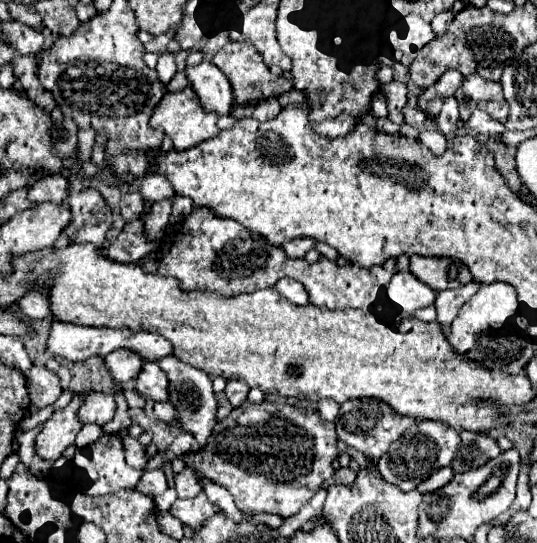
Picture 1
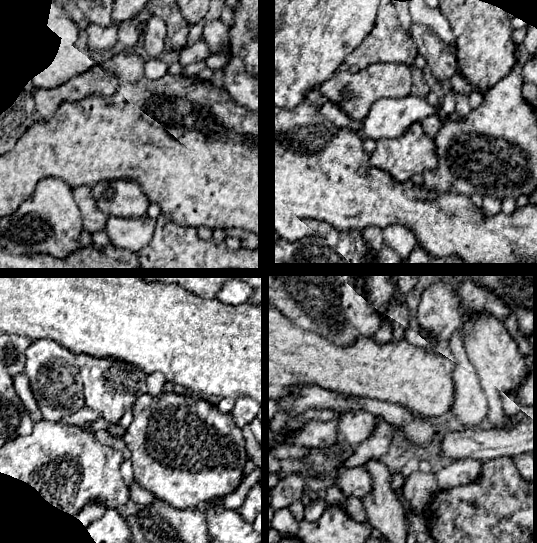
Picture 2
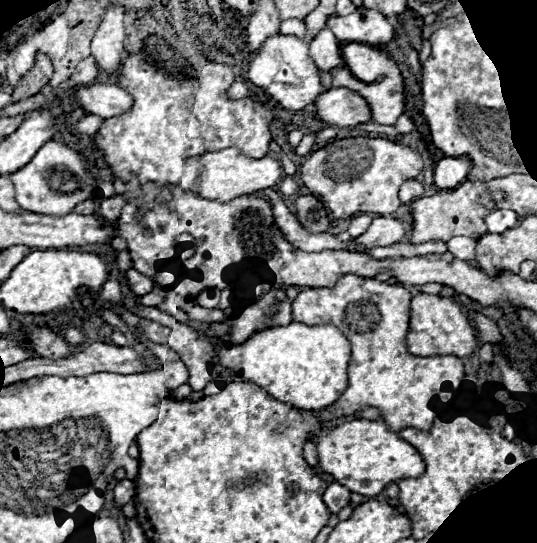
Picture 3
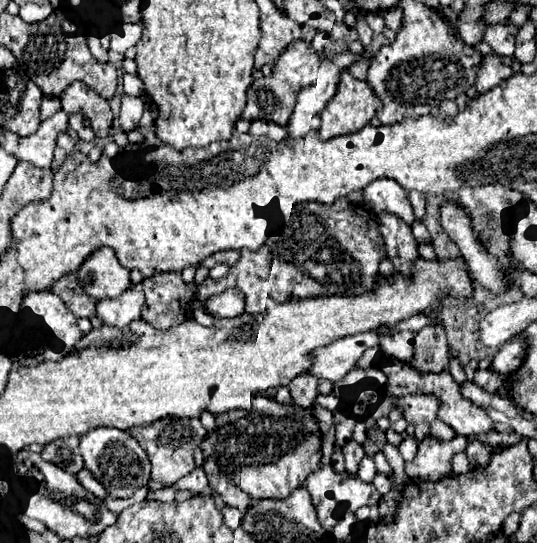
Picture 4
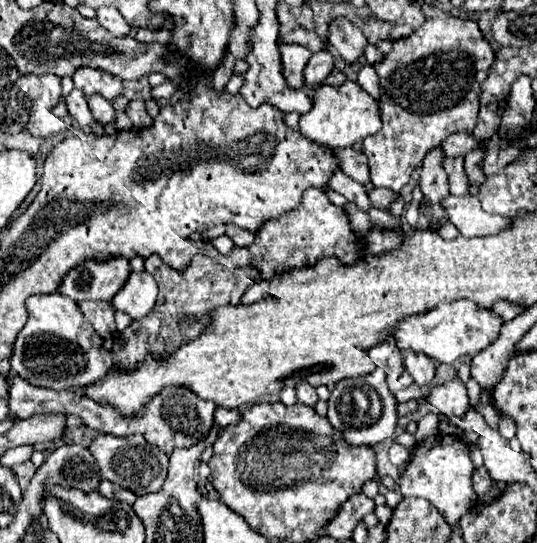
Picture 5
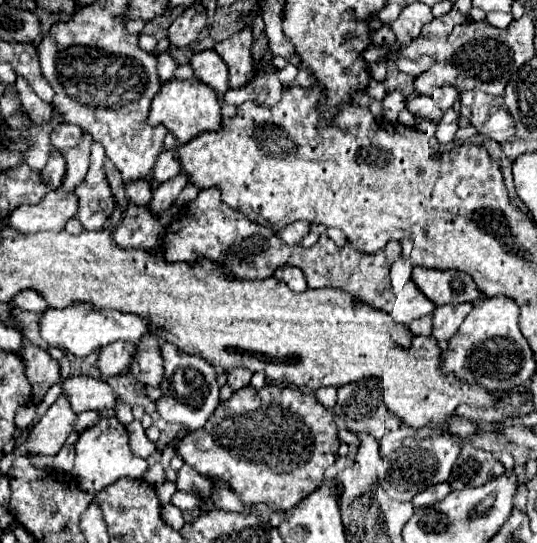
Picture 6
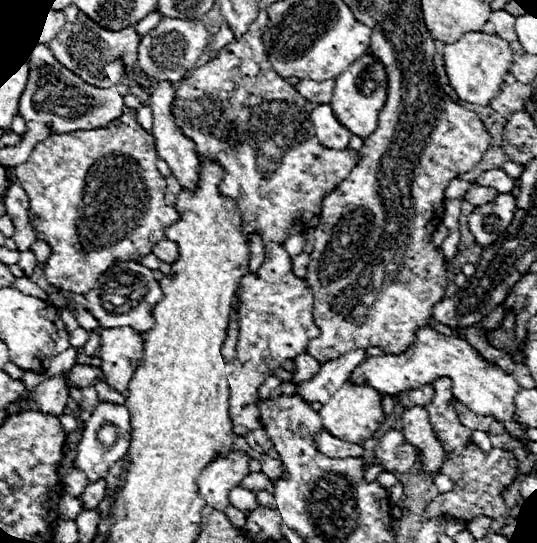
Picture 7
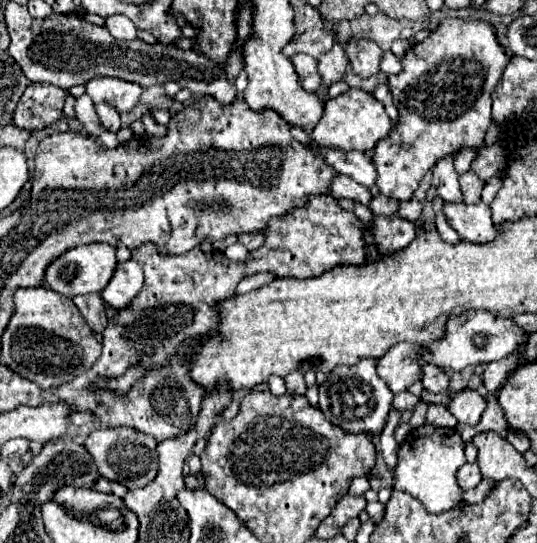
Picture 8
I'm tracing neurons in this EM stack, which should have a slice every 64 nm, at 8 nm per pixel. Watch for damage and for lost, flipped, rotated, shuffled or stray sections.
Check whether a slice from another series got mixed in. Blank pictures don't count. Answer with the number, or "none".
3

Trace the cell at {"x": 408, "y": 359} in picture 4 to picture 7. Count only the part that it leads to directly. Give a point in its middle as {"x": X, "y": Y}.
{"x": 82, "y": 375}

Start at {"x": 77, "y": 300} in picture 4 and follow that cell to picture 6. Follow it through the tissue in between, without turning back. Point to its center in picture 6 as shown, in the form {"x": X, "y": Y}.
{"x": 446, "y": 320}

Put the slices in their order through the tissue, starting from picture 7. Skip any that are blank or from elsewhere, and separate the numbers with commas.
7, 8, 5, 6, 1, 2, 4

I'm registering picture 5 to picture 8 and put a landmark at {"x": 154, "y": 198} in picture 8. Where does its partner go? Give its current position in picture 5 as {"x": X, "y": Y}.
{"x": 144, "y": 191}

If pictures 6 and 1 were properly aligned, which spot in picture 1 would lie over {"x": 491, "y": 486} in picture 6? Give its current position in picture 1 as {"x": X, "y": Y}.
{"x": 492, "y": 474}

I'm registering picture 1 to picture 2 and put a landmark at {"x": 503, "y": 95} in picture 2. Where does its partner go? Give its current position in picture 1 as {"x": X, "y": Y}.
{"x": 126, "y": 22}

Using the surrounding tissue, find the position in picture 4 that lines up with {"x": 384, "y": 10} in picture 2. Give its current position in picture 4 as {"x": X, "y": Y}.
{"x": 265, "y": 9}

